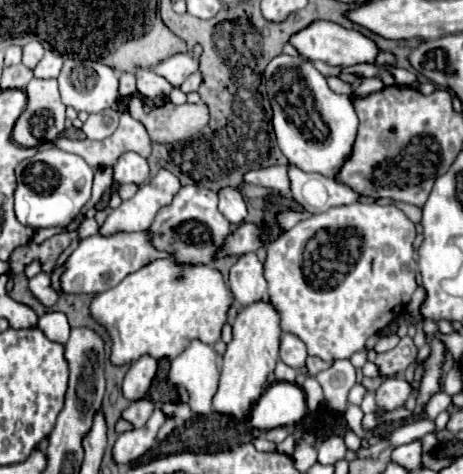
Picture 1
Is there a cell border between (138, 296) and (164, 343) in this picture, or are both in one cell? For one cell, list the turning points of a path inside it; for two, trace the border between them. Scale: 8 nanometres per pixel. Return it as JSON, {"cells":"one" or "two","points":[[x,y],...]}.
{"cells":"one","points":[[163,339]]}

